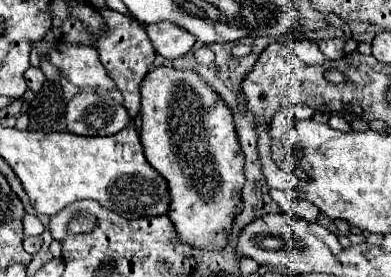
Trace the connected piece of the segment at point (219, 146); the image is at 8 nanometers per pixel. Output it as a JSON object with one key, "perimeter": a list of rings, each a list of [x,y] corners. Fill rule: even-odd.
{"perimeter":[[[154,67],[142,81],[142,117],[140,141],[148,163],[164,175],[170,191],[168,217],[180,237],[194,249],[220,251],[228,243],[236,215],[244,209],[240,191],[244,187],[244,153],[240,151],[232,111],[220,95],[196,73],[178,71],[172,67]]]}

